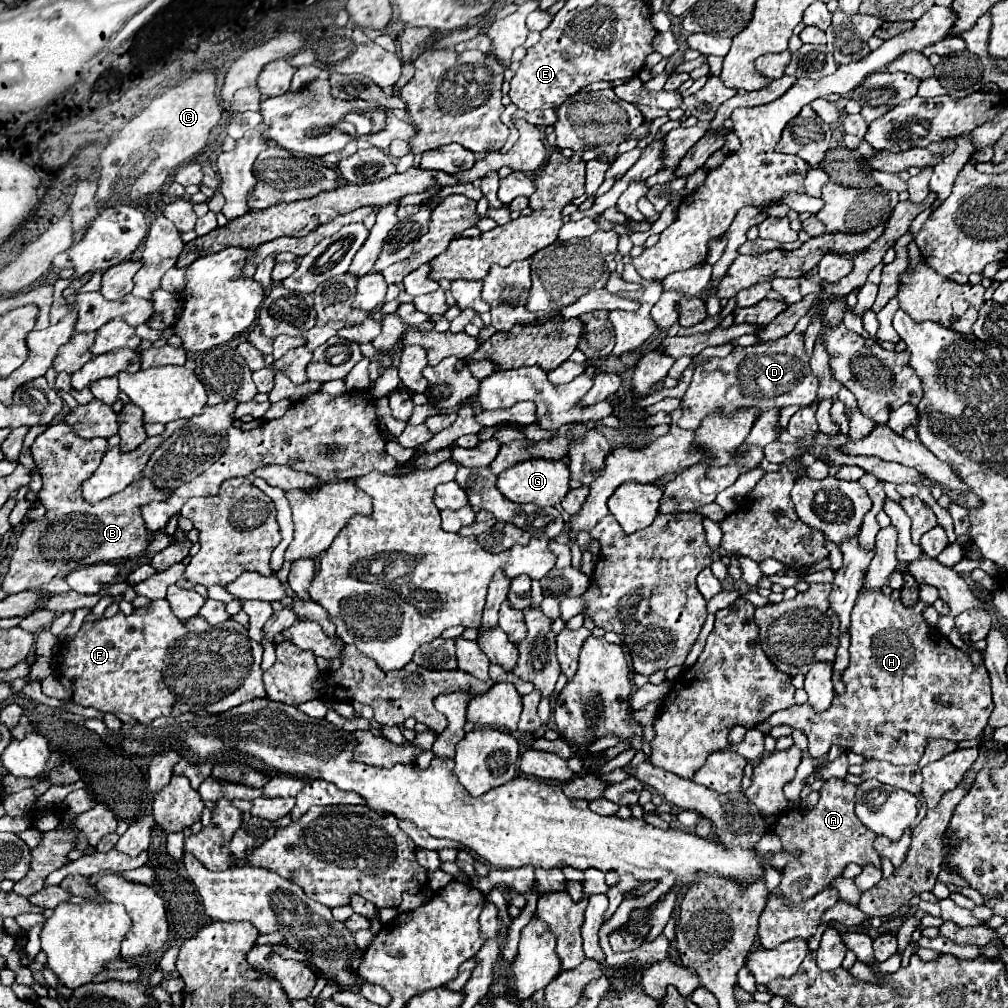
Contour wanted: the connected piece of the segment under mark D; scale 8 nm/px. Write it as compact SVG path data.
M788 333L776 341L766 341L756 347L736 347L724 359L708 359L704 365L698 365L686 395L682 397L682 417L678 425L682 429L696 429L704 415L714 409L724 409L732 413L742 407L756 407L760 413L772 407L788 405L810 405L816 399L818 379L810 371L810 357L804 353L804 335Z

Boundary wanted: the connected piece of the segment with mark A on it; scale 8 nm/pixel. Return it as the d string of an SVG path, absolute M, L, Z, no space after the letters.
M830 779L822 785L820 801L812 811L798 807L782 813L776 819L774 831L778 833L784 851L800 851L800 857L794 859L782 873L780 889L788 901L800 903L814 897L832 879L836 879L836 875L840 875L848 863L880 865L880 855L874 849L876 835L856 819L854 795L856 785Z

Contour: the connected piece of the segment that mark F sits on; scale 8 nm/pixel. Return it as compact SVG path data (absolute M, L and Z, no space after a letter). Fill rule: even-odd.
M156 599L152 601L150 605L146 607L140 607L140 609L134 609L132 615L124 615L124 613L116 613L114 617L110 619L100 619L100 621L92 621L92 623L82 623L80 631L76 633L76 637L72 641L66 641L62 643L60 647L60 659L58 659L58 673L64 675L66 679L72 679L72 701L76 705L82 705L82 707L96 707L100 711L106 711L106 713L128 713L132 715L134 719L138 719L140 723L152 723L156 717L162 717L162 715L182 715L182 713L188 713L188 711L210 711L210 713L224 713L240 703L246 703L246 701L252 701L252 699L258 699L258 697L264 697L264 683L262 683L262 669L260 669L260 661L262 661L262 645L258 641L252 641L250 643L250 637L248 637L248 629L240 623L236 623L234 619L228 619L226 623L220 623L220 625L210 625L206 623L202 617L192 617L188 619L186 623L176 619L174 613L170 611L170 605L166 599Z

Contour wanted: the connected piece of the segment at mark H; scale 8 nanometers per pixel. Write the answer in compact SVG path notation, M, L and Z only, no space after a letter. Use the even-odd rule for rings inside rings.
M862 587L860 593L858 593L858 599L856 599L856 607L854 607L854 611L852 611L852 627L850 627L850 637L852 637L852 643L850 643L850 665L848 665L848 669L846 669L844 675L842 675L842 681L844 681L844 685L846 685L844 693L842 693L842 695L836 695L834 701L832 701L832 705L830 705L826 711L822 711L822 713L814 713L810 703L802 703L802 705L794 705L794 707L790 707L790 709L784 709L784 711L774 713L768 721L760 723L756 729L764 731L764 733L768 733L774 725L790 725L790 727L794 727L794 729L800 729L800 731L808 737L808 749L810 749L810 755L812 755L814 759L824 757L824 755L828 753L830 745L834 743L834 745L842 747L844 751L852 751L852 753L856 753L856 755L862 755L864 759L888 761L888 763L892 763L892 765L910 765L910 763L918 763L920 757L922 757L922 753L924 753L924 747L926 747L926 743L928 743L928 737L942 737L942 739L950 739L950 741L976 739L976 737L982 733L982 729L986 727L988 715L992 713L992 691L990 691L990 677L988 677L988 671L986 671L984 665L982 665L982 667L974 667L972 661L970 661L970 657L968 657L966 653L962 653L960 649L952 647L952 643L948 643L948 639L944 639L942 633L940 633L936 627L926 625L926 621L924 621L924 617L922 617L922 613L924 613L926 607L928 607L928 605L922 603L922 601L918 601L918 603L912 605L912 607L906 607L906 605L902 605L902 601L892 601L890 597L886 597L880 589L866 589L866 587ZM936 695L942 697L940 703L934 701Z

